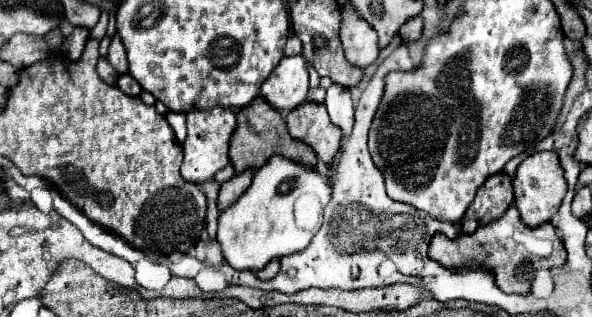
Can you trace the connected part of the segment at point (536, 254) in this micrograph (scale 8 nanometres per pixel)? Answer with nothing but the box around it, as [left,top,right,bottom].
[429,206,567,294]

